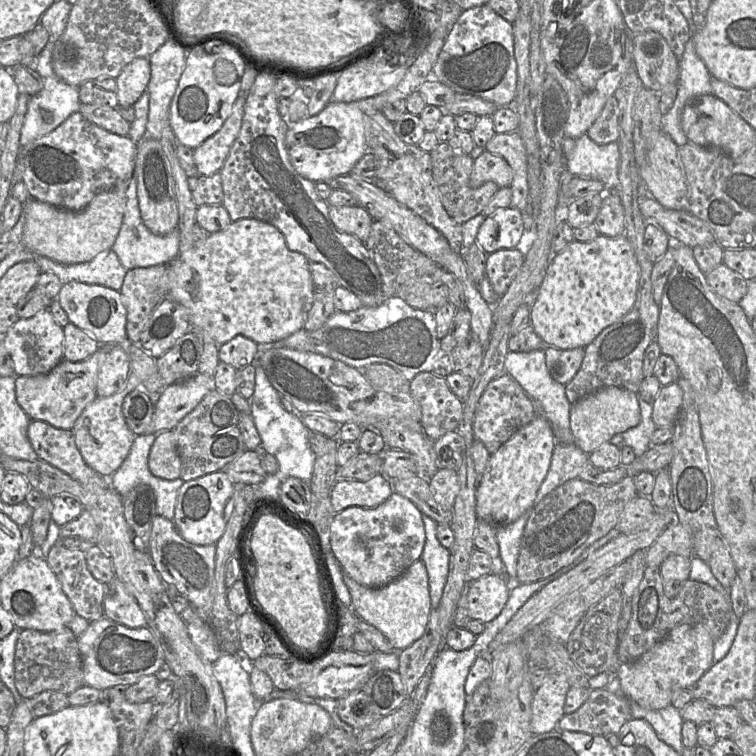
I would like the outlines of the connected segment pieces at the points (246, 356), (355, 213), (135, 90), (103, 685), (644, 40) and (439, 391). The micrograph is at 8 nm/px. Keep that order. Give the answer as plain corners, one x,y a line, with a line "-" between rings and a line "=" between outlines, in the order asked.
236,335
228,342
219,345
219,361
240,370
257,361
258,350
259,345
256,342
243,335
=
330,206
330,218
335,227
365,243
370,234
373,219
361,206
=
135,58
127,64
116,78
118,104
133,106
147,89
151,67
148,58
=
106,617
89,623
88,628
78,636
78,647
83,661
84,684
99,690
132,685
143,676
154,675
166,664
161,645
148,626
129,628
=
645,31
633,37
634,68
642,85
658,93
667,85
678,83
679,59
664,37
=
421,372
410,382
410,393
421,406
423,433
436,441
449,431
457,431
461,421
464,403
450,390
446,379
432,372

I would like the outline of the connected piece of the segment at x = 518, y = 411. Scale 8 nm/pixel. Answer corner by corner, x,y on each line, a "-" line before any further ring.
504,372
487,385
478,401
473,421
474,438
482,442
492,455
537,414
538,409
533,400
510,375

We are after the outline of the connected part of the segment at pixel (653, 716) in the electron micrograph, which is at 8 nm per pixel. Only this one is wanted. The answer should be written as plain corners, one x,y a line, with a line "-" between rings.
630,701
632,719
646,720
658,738
682,755
685,746
682,742
684,719
679,709
672,704
658,710
647,709
635,701

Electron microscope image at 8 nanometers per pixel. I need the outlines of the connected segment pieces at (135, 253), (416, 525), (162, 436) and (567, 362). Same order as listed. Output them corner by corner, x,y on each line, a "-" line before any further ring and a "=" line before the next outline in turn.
135,176
129,181
126,193
126,208
123,221
112,250
126,270
148,268
161,264
170,264
179,254
180,234
178,228
167,235
154,235
143,223
137,197
=
396,492
375,508
348,507
332,520
332,551
342,570
357,583
369,588
383,587
420,559
425,544
422,516
413,502
=
174,430
157,434
148,457
150,472
165,480
180,478
181,462
177,451
177,438
=
545,347
546,366
552,379
566,386
580,369
584,355
581,347
568,350

